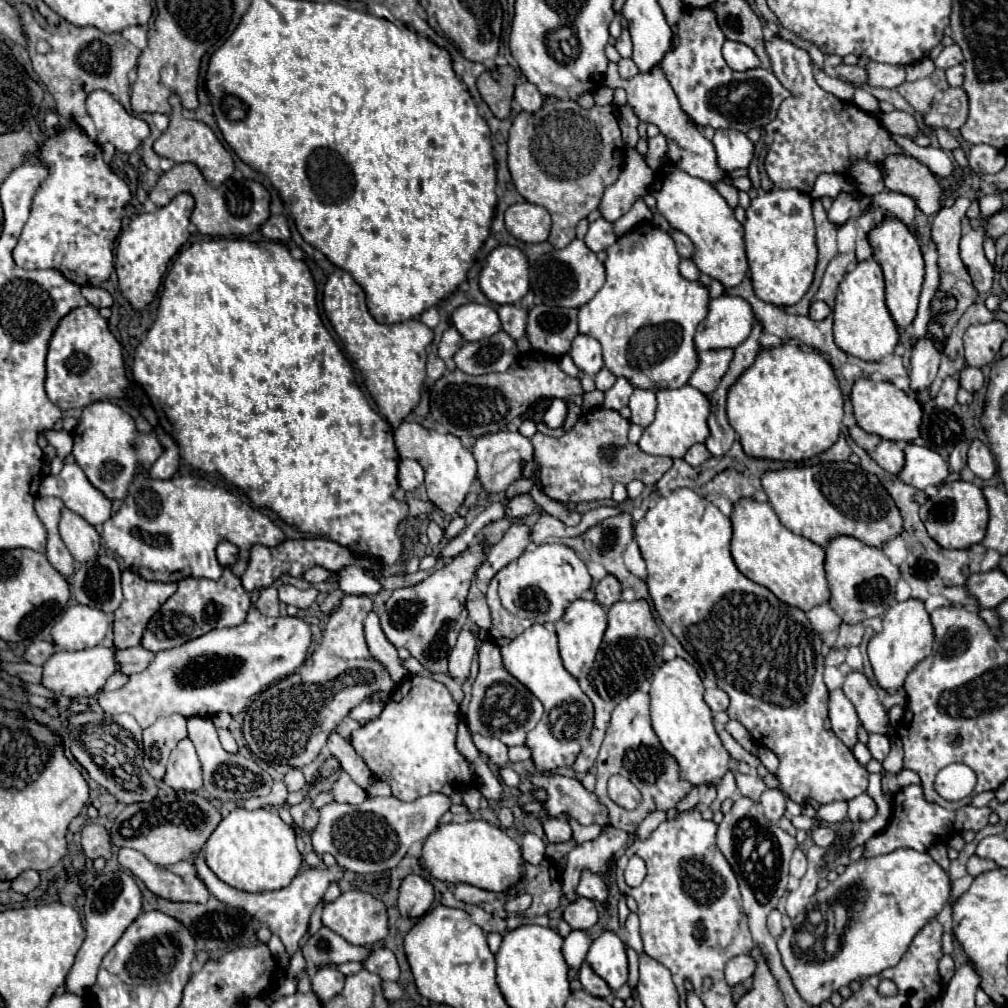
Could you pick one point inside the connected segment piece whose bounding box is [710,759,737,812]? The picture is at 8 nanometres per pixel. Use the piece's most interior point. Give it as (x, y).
(726, 788)

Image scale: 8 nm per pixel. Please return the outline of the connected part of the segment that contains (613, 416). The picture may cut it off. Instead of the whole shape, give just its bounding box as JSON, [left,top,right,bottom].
[523,410,673,504]

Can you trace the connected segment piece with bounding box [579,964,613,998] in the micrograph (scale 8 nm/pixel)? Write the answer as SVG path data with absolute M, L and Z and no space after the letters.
M581 964L579 980L581 980L583 988L585 988L589 994L593 994L593 996L599 996L599 998L609 998L609 996L613 996L609 984L607 984L601 976L597 976L589 964Z

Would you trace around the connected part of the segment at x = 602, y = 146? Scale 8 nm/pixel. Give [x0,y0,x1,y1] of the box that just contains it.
[509,96,625,248]

